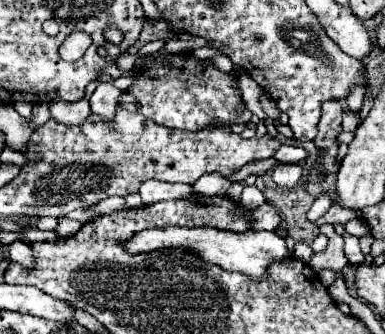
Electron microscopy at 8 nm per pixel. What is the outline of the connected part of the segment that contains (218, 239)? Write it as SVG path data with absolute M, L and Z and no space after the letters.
M150 227L140 233L134 233L130 239L124 241L124 247L130 255L138 253L150 253L158 249L184 249L194 253L196 257L202 257L204 263L210 265L220 265L226 271L238 271L246 273L252 279L264 279L268 265L276 259L286 259L290 257L286 243L282 237L278 237L274 231L244 231L244 233L234 233L234 231L222 231L222 229L212 229L212 227Z

